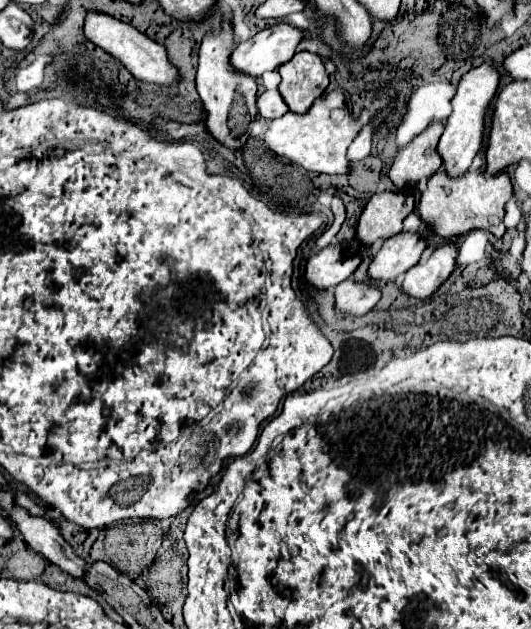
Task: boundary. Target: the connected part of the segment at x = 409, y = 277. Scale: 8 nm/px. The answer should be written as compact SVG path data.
M445 241L431 253L427 263L417 263L405 273L403 291L411 297L427 299L455 271L455 267L457 267L457 245L455 241Z

